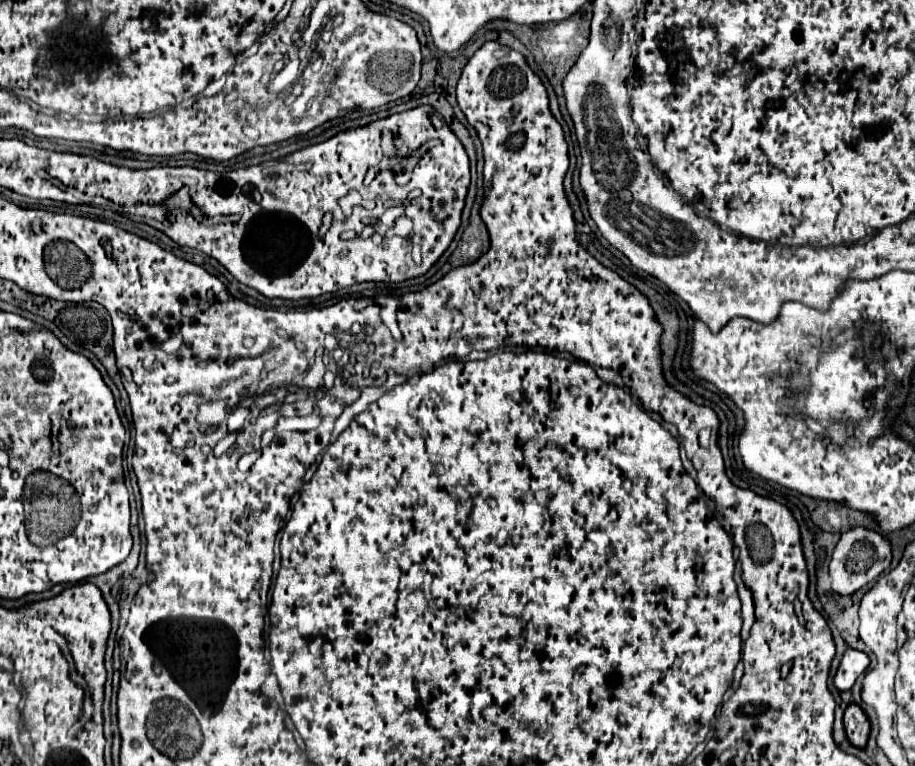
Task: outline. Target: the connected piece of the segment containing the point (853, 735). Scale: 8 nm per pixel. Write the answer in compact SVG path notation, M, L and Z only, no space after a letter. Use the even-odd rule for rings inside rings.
M848 705L848 709L844 711L844 729L848 735L848 741L854 747L864 747L868 741L868 733L870 733L870 721L864 715L864 711L860 709L860 705Z

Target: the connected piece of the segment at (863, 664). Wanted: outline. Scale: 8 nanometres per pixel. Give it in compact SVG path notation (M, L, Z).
M846 649L840 665L838 665L838 671L834 675L834 685L838 691L848 691L852 689L856 677L860 673L864 673L870 665L870 659L866 653L862 651L856 651L856 649Z

